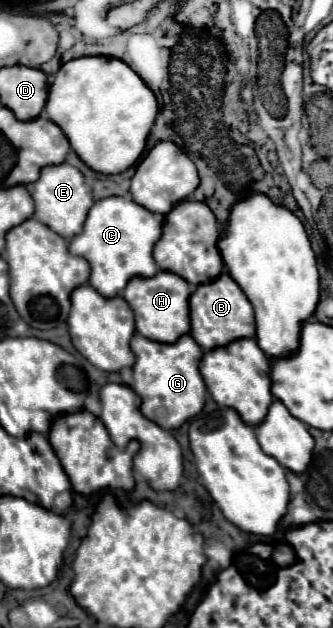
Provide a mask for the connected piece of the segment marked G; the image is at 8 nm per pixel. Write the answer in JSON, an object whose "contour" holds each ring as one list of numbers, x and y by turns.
{"contour":[[136,333,132,339,132,351,136,355,136,365,132,367,132,389,140,395,140,409,150,421,154,421,166,431,172,431,180,429,188,419,196,417,204,409,206,383,202,381,198,369,204,351,190,335,182,335,176,343,158,343]]}

